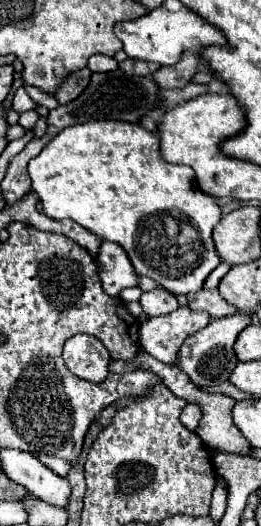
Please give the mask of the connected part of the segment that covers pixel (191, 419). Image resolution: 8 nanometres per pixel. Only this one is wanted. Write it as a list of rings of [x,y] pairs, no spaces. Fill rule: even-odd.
[[[187,404],[187,406],[185,406],[185,410],[181,412],[181,424],[183,424],[187,430],[195,432],[195,428],[197,428],[197,424],[199,424],[201,416],[203,416],[203,412],[199,410],[199,406],[197,406],[197,404]]]

